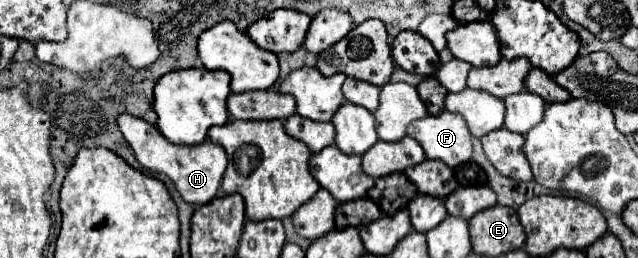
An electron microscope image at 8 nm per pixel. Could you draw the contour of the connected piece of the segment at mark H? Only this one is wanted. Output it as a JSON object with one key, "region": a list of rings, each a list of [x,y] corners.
{"region":[[[120,114],[118,116],[118,126],[120,126],[120,132],[124,134],[124,138],[128,140],[128,144],[132,146],[138,162],[150,172],[166,174],[174,182],[176,190],[180,192],[180,196],[188,204],[204,206],[218,196],[220,182],[222,182],[222,176],[226,172],[226,166],[228,166],[228,156],[226,156],[222,146],[214,144],[212,140],[204,140],[202,144],[196,144],[194,148],[170,144],[158,132],[158,128],[154,124],[148,124],[142,118],[136,118],[136,116],[130,116],[130,114]]]}

